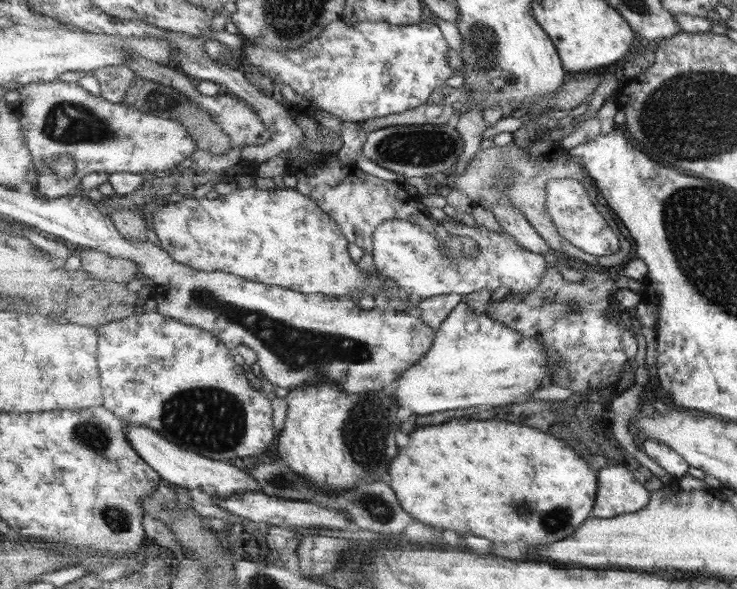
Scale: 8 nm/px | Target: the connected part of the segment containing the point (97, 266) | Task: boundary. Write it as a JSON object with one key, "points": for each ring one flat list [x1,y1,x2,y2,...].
{"points":[[86,248,80,252,82,268,101,280,119,281,121,284,135,280,140,268,135,262,123,258,115,258]]}

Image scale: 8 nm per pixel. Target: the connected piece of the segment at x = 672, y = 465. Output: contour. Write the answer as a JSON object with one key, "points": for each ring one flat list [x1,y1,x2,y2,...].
{"points":[[647,437,642,445,644,446,643,451,645,454,671,476,680,478,689,474,691,465,683,458,683,455,675,452,675,449,668,444,657,440,655,437]]}

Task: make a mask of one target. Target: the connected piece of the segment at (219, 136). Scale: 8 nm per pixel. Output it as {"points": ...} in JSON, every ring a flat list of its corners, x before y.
{"points":[[140,77,133,86,129,87,122,103,128,104,129,108,138,108,147,114,178,120,190,130,199,149,207,150,216,156,227,154,233,147,231,137,209,111,205,111,200,104,179,89,167,86,165,83]]}

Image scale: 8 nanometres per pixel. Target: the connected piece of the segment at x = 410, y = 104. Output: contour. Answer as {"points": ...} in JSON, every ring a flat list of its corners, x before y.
{"points":[[341,18,330,22,317,39,295,50,281,52,255,45,244,48,244,57,263,72,267,81,275,80,289,85,295,93,314,100,320,110,335,115,341,121,363,122,401,114,425,104,431,98,431,92,444,86,447,78,454,74,448,62,449,49,441,28,435,23,398,25,387,21,367,21,350,25]]}

